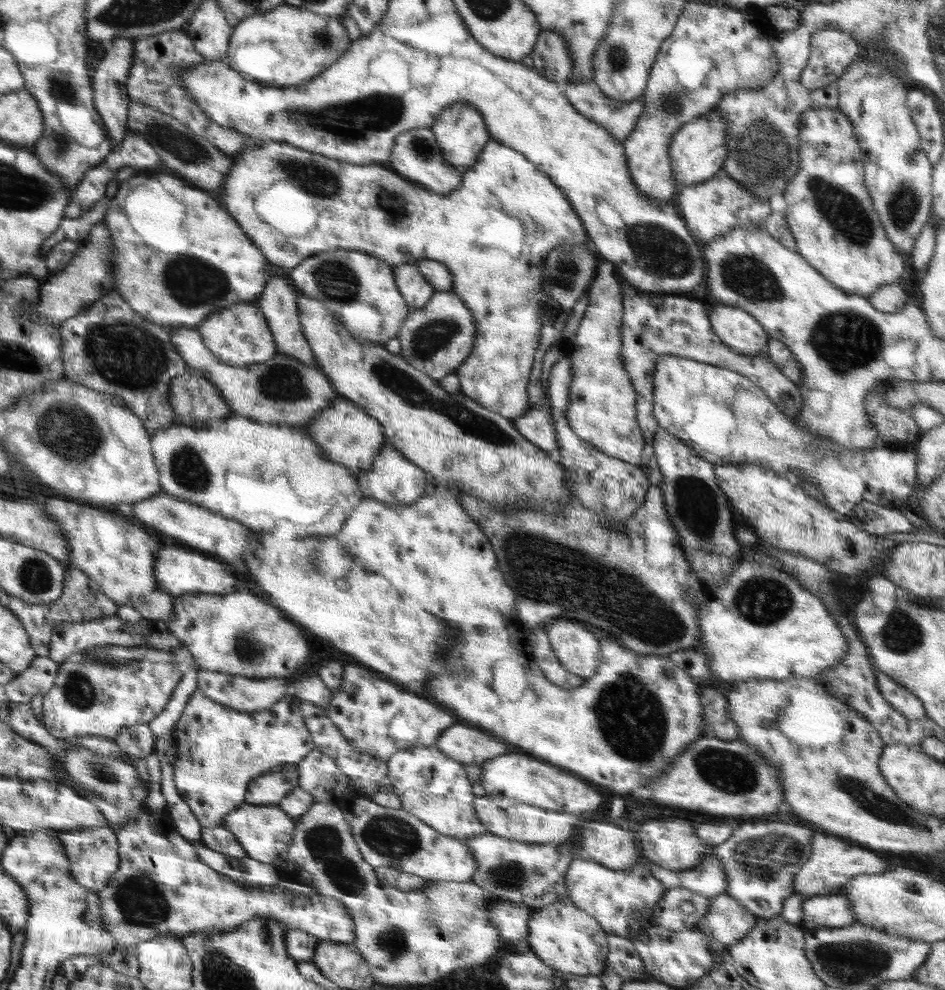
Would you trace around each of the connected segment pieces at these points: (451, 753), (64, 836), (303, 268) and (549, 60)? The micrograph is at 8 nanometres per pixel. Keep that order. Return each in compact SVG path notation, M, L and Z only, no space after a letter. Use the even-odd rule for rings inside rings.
M456 723L438 736L434 742L440 752L459 763L482 764L502 754L510 754L510 746L492 738L478 727Z
M94 826L94 828L80 828L80 830L58 831L57 836L65 846L73 875L78 883L94 892L102 891L121 862L116 833L112 829Z
M336 249L322 251L305 258L296 268L285 271L289 280L298 289L298 293L319 300L334 316L340 316L340 310L348 302L366 302L372 304L382 316L382 332L372 338L374 343L384 345L388 340L397 338L401 325L411 314L404 297L398 291L392 266L374 255L356 250Z
M541 31L530 55L534 62L533 69L540 76L566 84L572 70L572 55L566 39L558 31Z

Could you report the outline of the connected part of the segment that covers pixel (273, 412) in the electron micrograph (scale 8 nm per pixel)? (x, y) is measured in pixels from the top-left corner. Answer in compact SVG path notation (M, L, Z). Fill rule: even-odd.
M173 326L170 336L172 345L187 363L189 371L198 371L210 379L230 405L233 414L240 415L262 423L293 425L304 427L319 416L319 412L328 408L334 401L341 399L330 379L316 366L309 368L292 356L279 354L264 363L248 367L232 367L220 362L203 343L196 330L183 326Z

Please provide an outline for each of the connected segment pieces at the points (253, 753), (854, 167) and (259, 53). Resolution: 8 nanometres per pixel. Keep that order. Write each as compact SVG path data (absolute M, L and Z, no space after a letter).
M194 690L175 726L177 754L174 758L173 780L178 795L190 807L203 828L222 827L230 812L245 804L248 786L255 779L279 772L289 764L299 763L315 749L312 735L306 728L301 712L298 712L298 703L298 699L289 691L268 710L256 712L252 716L214 702L200 690Z
M824 107L808 109L808 111L802 112L801 118L798 119L798 142L800 142L800 145L798 145L798 158L800 158L798 159L798 171L788 179L786 190L784 190L783 194L787 204L786 210L784 210L784 216L786 216L786 222L788 222L788 226L796 241L796 251L808 261L808 264L819 270L822 276L826 277L826 280L829 280L834 286L837 286L846 293L868 296L877 292L884 284L898 282L904 272L904 268L906 268L906 264L904 264L905 260L900 255L900 252L896 250L896 247L894 247L894 243L890 242L890 239L886 237L886 231L882 227L881 220L870 198L870 193L866 189L866 183L864 182L864 163L862 163L863 154L860 150L860 145L858 145L858 139L854 135L854 127L852 127L850 119L839 108L832 109Z
M284 4L236 24L226 58L230 67L248 79L275 87L294 87L324 72L352 43L338 15L322 16Z

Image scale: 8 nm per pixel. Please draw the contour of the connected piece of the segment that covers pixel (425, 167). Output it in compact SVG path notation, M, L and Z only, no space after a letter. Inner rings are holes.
M431 128L412 129L399 134L389 156L389 167L398 175L418 186L426 187L441 195L456 190L462 181L462 171L444 159Z

